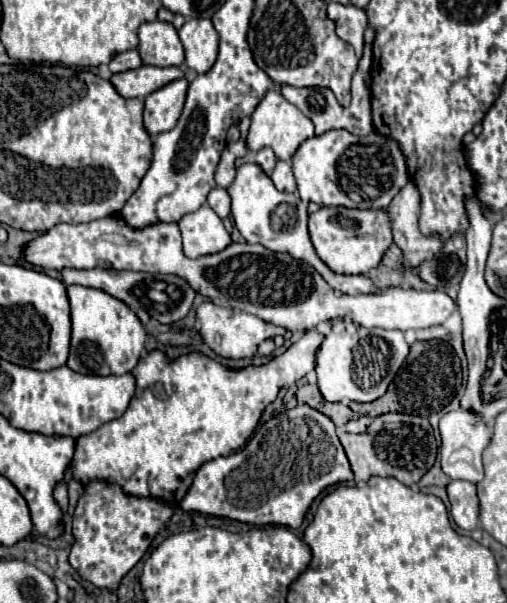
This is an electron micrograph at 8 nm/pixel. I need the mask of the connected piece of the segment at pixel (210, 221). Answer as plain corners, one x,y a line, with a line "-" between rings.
202,205
198,211
184,215
184,219
178,221
178,227
182,233
184,255
192,259
220,253
232,243
222,219
208,205

